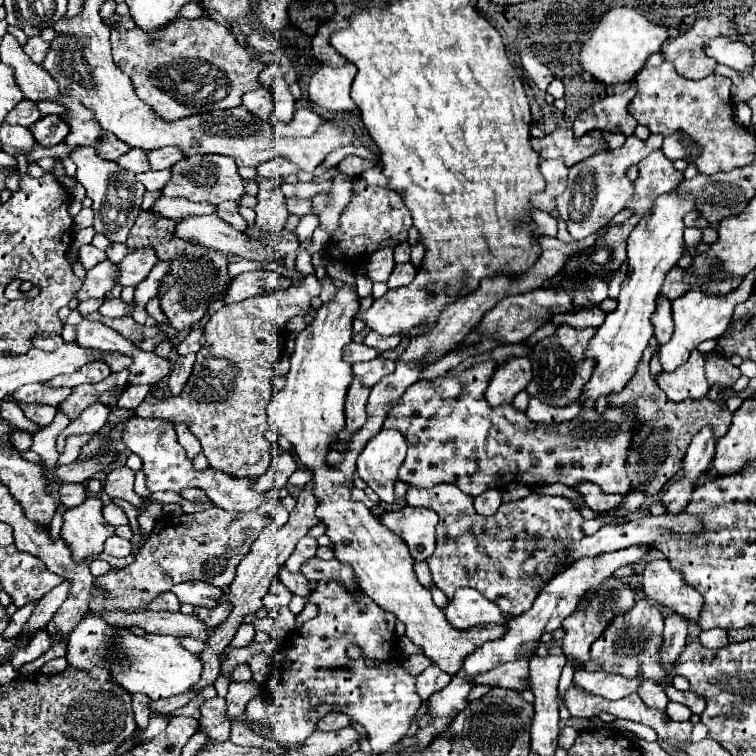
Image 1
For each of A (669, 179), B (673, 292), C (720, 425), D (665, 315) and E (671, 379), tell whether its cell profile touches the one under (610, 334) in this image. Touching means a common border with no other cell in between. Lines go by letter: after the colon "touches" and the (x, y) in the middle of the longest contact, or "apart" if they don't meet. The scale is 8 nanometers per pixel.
A: touches (652, 205)
B: touches (665, 278)
C: touches (633, 374)
D: touches (651, 316)
E: apart

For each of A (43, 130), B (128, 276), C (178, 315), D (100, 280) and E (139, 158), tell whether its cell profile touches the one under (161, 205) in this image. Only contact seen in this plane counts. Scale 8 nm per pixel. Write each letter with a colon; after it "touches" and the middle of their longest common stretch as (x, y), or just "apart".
A: apart
B: apart
C: touches (163, 215)
D: apart
E: apart

